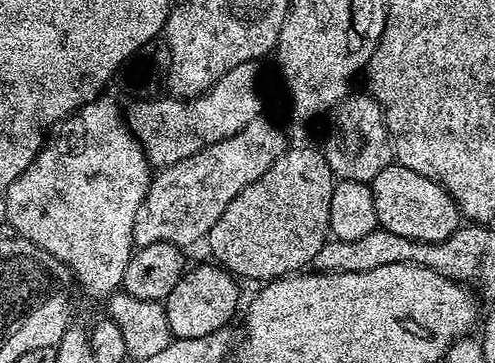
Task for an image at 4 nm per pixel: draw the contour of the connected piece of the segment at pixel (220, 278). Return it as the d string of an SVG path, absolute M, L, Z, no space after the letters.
M208 262L198 267L190 266L163 301L169 333L173 339L207 337L207 333L226 330L237 311L237 302L241 299L238 280L216 262Z

